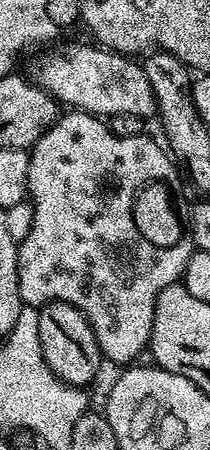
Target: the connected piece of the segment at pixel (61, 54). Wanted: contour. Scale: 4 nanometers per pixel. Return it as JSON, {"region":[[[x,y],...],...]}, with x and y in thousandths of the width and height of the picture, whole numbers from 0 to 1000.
{"region":[[[457,98],[290,100],[233,104],[176,144],[171,187],[200,191],[276,227],[333,224],[333,236],[367,238],[381,224],[462,224],[500,256],[600,251],[662,256],[695,264],[733,258],[748,222],[700,184],[686,142],[652,144],[629,124],[543,118]]]}

